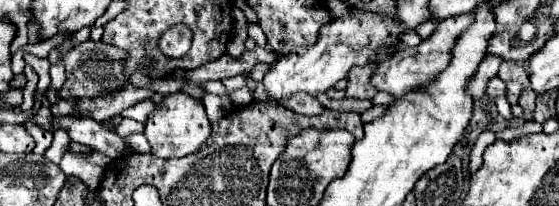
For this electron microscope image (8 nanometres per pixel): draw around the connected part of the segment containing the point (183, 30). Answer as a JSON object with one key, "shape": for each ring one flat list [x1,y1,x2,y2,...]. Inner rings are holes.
{"shape":[[177,24,171,26,169,30,165,30,159,38,159,50,167,56,167,58,181,58,189,52,191,46,191,30,185,24]]}

